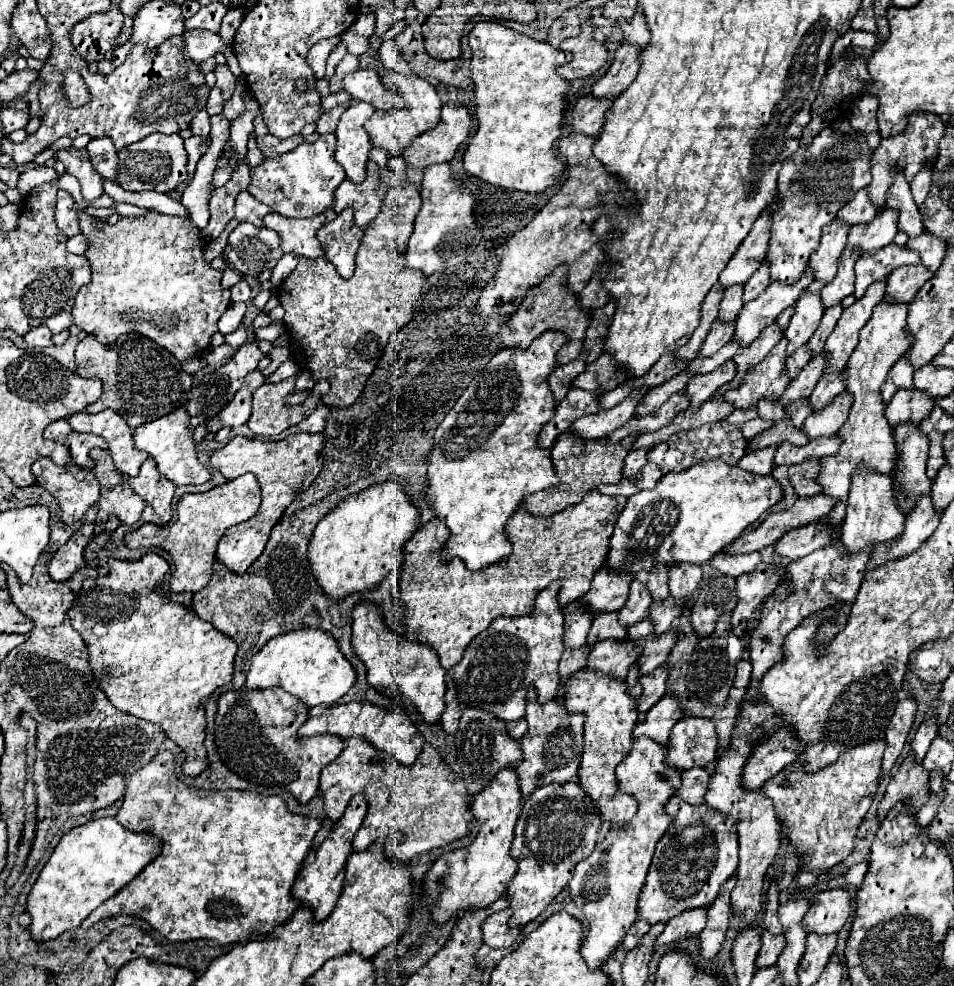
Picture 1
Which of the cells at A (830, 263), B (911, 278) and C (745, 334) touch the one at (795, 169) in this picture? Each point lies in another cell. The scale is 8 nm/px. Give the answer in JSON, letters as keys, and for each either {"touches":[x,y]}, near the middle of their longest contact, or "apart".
{"A":{"touches":[819,242]},"B":"apart","C":{"touches":[789,283]}}

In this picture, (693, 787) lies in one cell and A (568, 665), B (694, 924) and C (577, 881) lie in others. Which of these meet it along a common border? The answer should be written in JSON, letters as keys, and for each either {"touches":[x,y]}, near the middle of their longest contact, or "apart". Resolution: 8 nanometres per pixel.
{"A":"apart","B":"apart","C":{"touches":[680,781]}}

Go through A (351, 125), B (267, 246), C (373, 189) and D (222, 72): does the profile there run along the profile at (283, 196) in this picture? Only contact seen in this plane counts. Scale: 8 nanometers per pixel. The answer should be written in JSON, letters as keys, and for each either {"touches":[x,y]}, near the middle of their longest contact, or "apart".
{"A":{"touches":[335,159]},"B":"apart","C":{"touches":[335,191]},"D":"apart"}

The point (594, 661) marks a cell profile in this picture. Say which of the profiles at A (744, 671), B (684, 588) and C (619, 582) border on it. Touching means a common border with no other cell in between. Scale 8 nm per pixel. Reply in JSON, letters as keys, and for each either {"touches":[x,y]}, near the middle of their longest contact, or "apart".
{"A":"apart","B":"apart","C":"apart"}

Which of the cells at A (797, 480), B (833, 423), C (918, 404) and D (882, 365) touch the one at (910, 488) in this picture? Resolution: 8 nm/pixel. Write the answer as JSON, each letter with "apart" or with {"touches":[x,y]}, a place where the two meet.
{"A":"apart","B":"apart","C":{"touches":[907,422]},"D":{"touches":[895,444]}}

